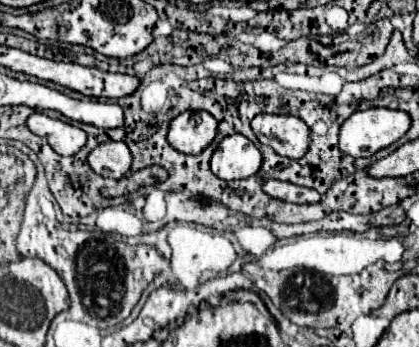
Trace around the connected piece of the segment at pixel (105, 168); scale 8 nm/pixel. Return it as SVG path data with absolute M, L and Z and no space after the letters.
M122 141L100 143L88 155L88 165L92 167L92 171L102 177L112 177L112 179L124 177L130 169L130 163L132 163L130 149Z

